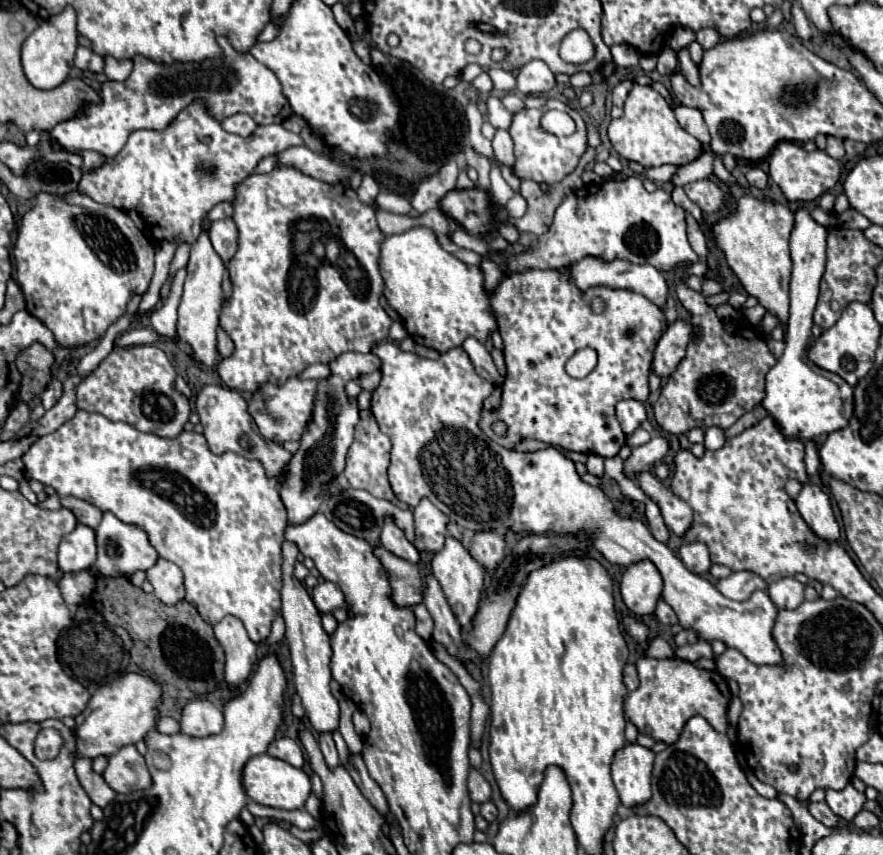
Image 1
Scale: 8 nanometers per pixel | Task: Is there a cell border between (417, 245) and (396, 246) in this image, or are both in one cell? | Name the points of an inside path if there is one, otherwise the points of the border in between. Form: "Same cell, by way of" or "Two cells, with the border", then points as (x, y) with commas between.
Same cell, by way of (408, 237)

